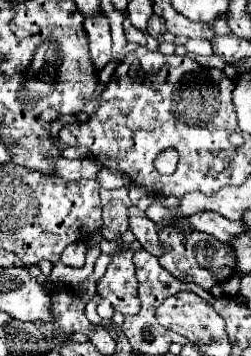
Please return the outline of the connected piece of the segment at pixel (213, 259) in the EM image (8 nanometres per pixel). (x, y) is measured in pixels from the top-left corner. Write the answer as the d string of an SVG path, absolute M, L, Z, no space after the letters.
M159 231L159 243L163 247L163 255L159 257L159 263L163 269L167 269L171 275L175 275L179 281L185 283L197 283L205 291L209 291L213 285L223 283L229 279L235 269L235 253L229 249L227 243L217 241L215 237L209 237L205 233L193 233L193 231Z

